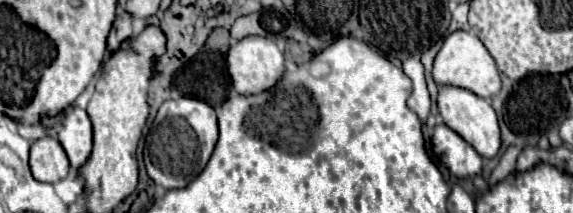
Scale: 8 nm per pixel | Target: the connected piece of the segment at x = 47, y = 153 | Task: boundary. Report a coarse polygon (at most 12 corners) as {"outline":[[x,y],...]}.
{"outline":[[56,137],[32,143],[34,179],[58,183],[70,163]]}

